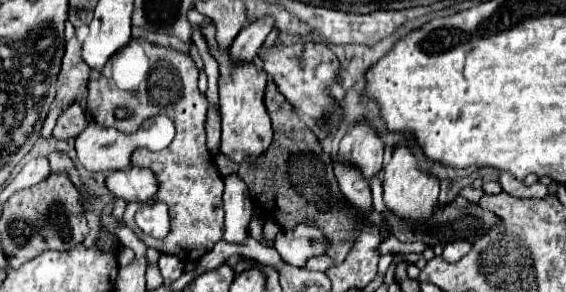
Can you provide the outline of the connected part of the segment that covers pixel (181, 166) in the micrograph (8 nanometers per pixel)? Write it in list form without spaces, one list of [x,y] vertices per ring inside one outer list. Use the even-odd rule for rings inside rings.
[[[132,38],[126,48],[118,50],[106,62],[106,66],[98,72],[90,72],[88,84],[88,106],[96,116],[96,122],[102,126],[112,126],[120,132],[136,132],[140,124],[154,116],[154,112],[162,112],[170,116],[176,124],[176,138],[172,144],[160,152],[150,152],[146,148],[138,148],[132,154],[132,166],[148,168],[158,178],[158,194],[156,200],[162,200],[170,206],[170,232],[162,240],[154,240],[152,236],[144,236],[144,232],[136,226],[134,214],[136,206],[130,202],[126,206],[122,222],[134,230],[134,234],[144,240],[150,248],[156,248],[164,254],[174,254],[182,262],[198,262],[204,254],[208,254],[214,244],[222,238],[224,230],[224,210],[222,210],[222,192],[224,182],[218,174],[214,156],[206,148],[206,96],[200,96],[198,90],[198,68],[194,60],[174,48],[150,44],[144,38]],[[126,106],[132,110],[132,116],[126,120],[114,118],[114,108]]]

